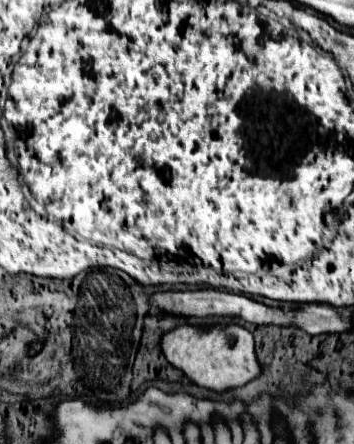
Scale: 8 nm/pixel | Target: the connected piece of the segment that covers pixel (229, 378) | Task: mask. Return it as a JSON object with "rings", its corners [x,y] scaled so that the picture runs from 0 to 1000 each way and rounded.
{"rings":[[[664,727],[636,736],[602,736],[590,745],[551,736],[500,736],[460,755],[460,795],[483,822],[511,831],[562,872],[630,885],[664,872],[686,872],[737,845],[737,818],[720,795],[715,755]]]}

